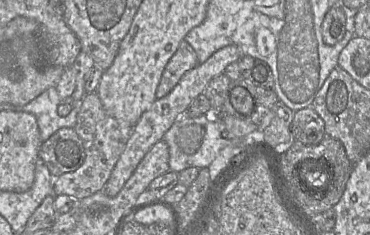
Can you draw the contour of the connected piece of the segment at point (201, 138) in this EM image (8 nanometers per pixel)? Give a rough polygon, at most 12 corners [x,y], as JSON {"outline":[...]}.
{"outline":[[212,115],[181,116],[162,139],[169,169],[208,168],[231,143]]}

